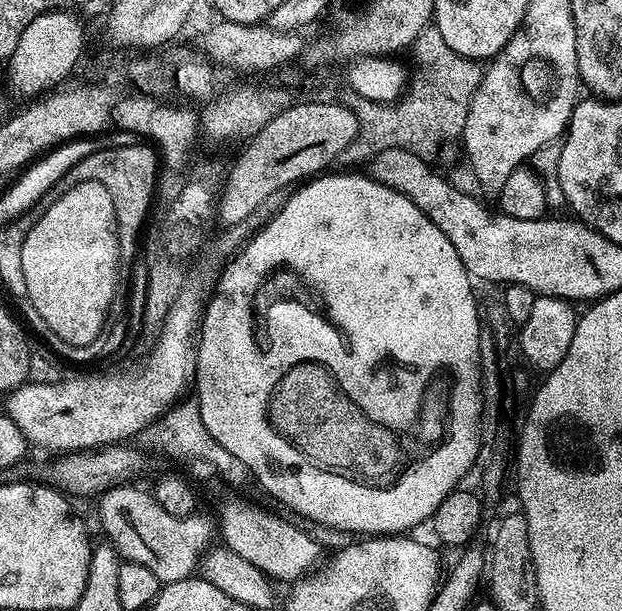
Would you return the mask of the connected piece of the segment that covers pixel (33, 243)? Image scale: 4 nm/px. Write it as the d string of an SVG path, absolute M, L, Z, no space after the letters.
M81 182L70 188L65 194L54 197L44 207L41 218L25 234L25 246L21 246L21 267L25 273L25 300L46 321L46 325L64 342L72 346L86 346L97 338L102 323L105 322L109 304L117 292L115 283L119 280L119 239L117 222L112 213L113 198L101 182Z

